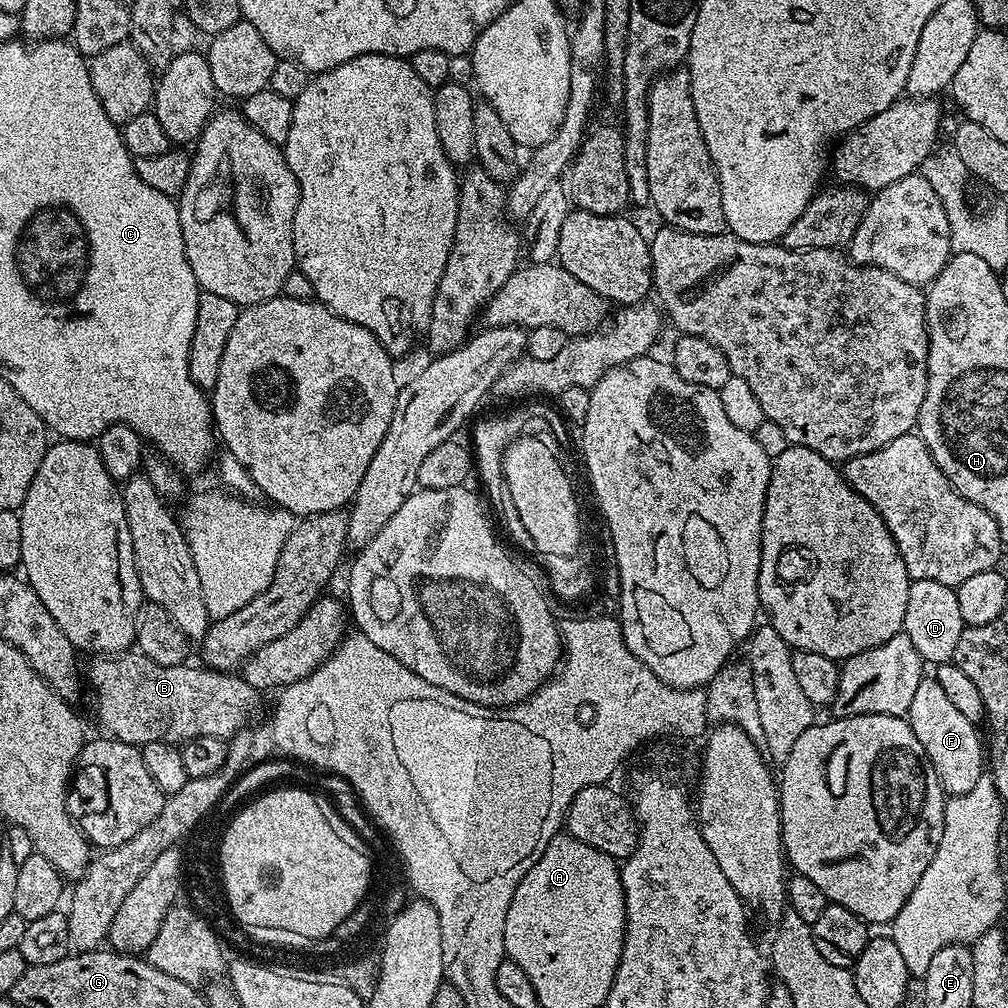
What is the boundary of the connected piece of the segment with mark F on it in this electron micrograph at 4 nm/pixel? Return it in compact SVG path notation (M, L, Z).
M925 678L918 682L906 719L914 734L918 734L918 742L922 742L922 750L926 750L948 796L966 794L985 775L985 741L981 733L980 736L976 733L977 725L949 701L939 679Z

